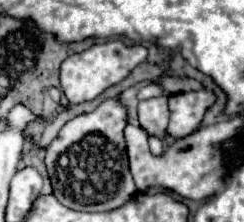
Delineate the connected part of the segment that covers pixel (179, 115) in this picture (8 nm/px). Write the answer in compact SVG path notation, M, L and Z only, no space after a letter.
M207 90L171 96L169 98L171 122L167 126L167 134L171 134L173 138L183 138L183 136L195 132L205 116L205 110L213 102L215 102L215 96L213 96L213 92L207 92Z

